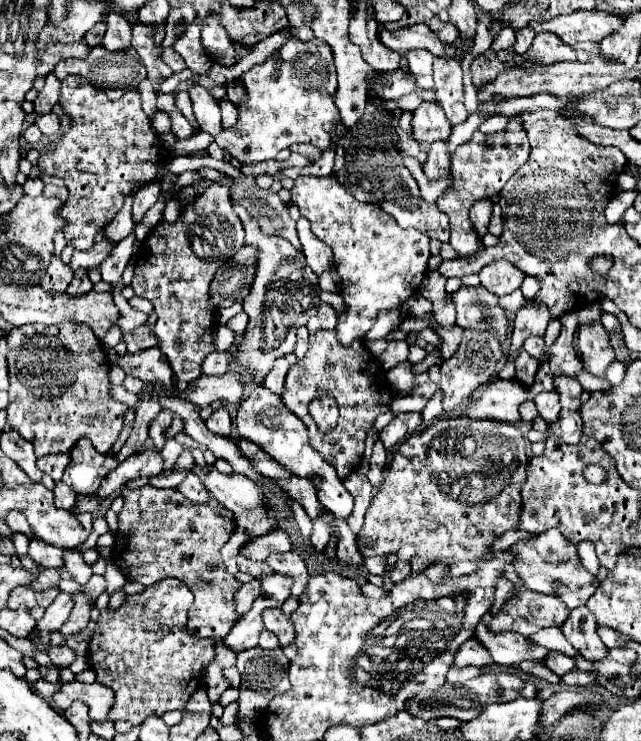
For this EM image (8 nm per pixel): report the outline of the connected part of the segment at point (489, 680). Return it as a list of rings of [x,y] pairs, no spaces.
[[[483,673],[471,681],[465,683],[465,687],[455,687],[453,693],[443,699],[441,703],[435,703],[435,701],[421,701],[421,699],[409,699],[405,703],[405,709],[409,711],[409,715],[415,715],[415,717],[421,717],[423,721],[435,721],[439,717],[457,717],[461,721],[471,721],[475,719],[477,715],[481,715],[481,711],[491,705],[491,703],[505,703],[505,701],[511,701],[511,699],[519,699],[519,697],[527,697],[527,699],[535,699],[537,697],[537,687],[533,683],[525,683],[521,681],[519,677],[515,675],[509,675],[509,673]]]

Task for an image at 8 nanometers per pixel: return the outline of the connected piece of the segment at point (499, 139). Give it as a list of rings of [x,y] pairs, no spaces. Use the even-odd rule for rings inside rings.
[[[519,115],[509,117],[507,129],[493,135],[483,135],[479,131],[473,133],[473,137],[457,147],[455,155],[451,157],[451,173],[453,173],[453,187],[445,191],[445,195],[437,201],[439,209],[449,215],[451,221],[451,247],[457,251],[459,257],[475,255],[479,251],[479,239],[475,237],[473,225],[469,219],[469,207],[479,201],[487,199],[491,195],[497,195],[503,185],[509,181],[509,177],[529,159],[529,141],[527,133],[523,131],[523,123],[519,123]]]

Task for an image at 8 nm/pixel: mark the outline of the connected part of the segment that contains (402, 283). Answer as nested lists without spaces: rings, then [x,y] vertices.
[[[303,175],[295,179],[295,187],[291,189],[291,201],[299,207],[301,217],[305,217],[311,223],[311,231],[333,249],[333,263],[341,277],[341,289],[339,295],[343,297],[345,311],[337,313],[337,339],[343,347],[353,343],[355,339],[363,339],[365,333],[373,327],[379,311],[397,309],[403,303],[407,303],[419,289],[423,275],[427,271],[427,259],[429,259],[429,237],[423,237],[419,231],[405,231],[401,229],[391,215],[387,215],[381,207],[373,203],[359,203],[347,189],[341,187],[341,183],[333,177],[315,177],[315,175]]]

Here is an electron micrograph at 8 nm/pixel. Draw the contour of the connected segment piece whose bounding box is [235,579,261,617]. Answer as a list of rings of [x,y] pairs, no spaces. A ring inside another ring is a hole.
[[[253,579],[251,583],[243,583],[241,589],[237,591],[237,613],[241,617],[245,615],[252,607],[255,597],[261,591],[261,581]]]

